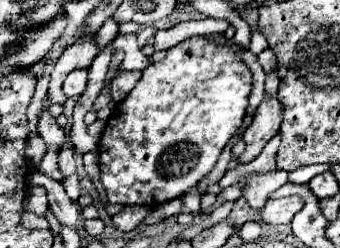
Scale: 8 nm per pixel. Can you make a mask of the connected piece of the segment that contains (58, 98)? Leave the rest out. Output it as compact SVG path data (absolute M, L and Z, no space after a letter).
M83 37L81 41L77 41L75 45L71 45L69 49L65 49L65 53L59 57L59 61L55 63L55 69L51 71L51 81L49 81L49 103L51 105L65 105L65 93L61 93L61 85L65 81L65 77L79 69L79 67L89 67L93 57L97 55L97 43L95 37Z

